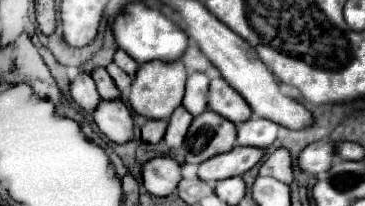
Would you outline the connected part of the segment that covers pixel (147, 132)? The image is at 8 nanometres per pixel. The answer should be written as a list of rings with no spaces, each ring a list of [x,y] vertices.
[[[146,120],[146,124],[142,126],[142,140],[150,144],[160,142],[166,132],[166,124],[168,120]]]

